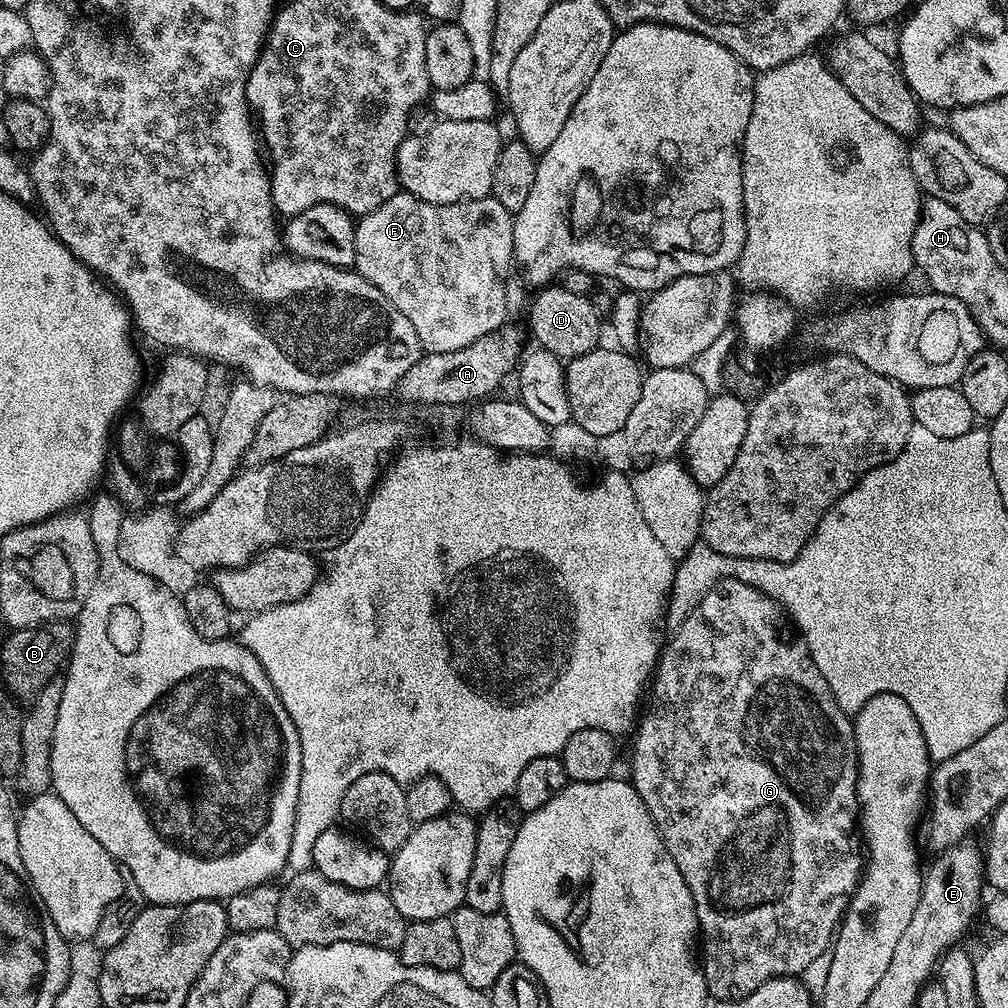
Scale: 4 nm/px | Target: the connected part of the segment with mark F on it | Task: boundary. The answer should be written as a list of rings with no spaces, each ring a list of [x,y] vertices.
[[[400,190],[397,191],[394,198],[390,198],[390,202],[382,202],[382,206],[378,206],[378,210],[359,217],[356,226],[356,237],[354,238],[354,250],[356,251],[354,268],[362,278],[366,278],[368,282],[373,283],[410,320],[424,352],[462,350],[463,347],[470,346],[472,342],[478,341],[478,338],[482,338],[483,335],[498,330],[509,319],[508,271],[514,268],[512,254],[512,243],[514,242],[513,219],[513,213],[508,212],[506,206],[502,206],[502,202],[498,202],[491,194],[477,200],[463,200],[453,204],[431,204],[430,202],[422,202],[408,192]]]

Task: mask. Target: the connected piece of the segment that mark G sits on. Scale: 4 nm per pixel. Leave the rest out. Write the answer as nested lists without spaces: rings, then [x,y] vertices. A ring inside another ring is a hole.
[[[717,580],[715,586],[702,598],[702,602],[698,602],[698,606],[694,606],[694,610],[688,613],[687,618],[682,622],[682,626],[678,626],[678,630],[667,637],[660,653],[660,659],[656,661],[655,673],[650,681],[652,701],[649,702],[648,709],[646,709],[647,704],[643,709],[642,715],[638,720],[638,727],[634,732],[636,745],[632,748],[632,776],[630,775],[630,783],[636,787],[638,798],[642,798],[646,810],[650,810],[650,818],[654,818],[662,842],[666,846],[666,850],[670,850],[670,858],[674,858],[674,866],[678,866],[678,870],[682,870],[682,878],[686,878],[686,886],[690,886],[690,894],[694,898],[694,906],[696,907],[696,922],[699,931],[702,933],[704,981],[708,987],[709,997],[713,1001],[740,1000],[743,996],[749,996],[751,992],[758,990],[758,986],[762,986],[771,980],[776,980],[779,976],[799,977],[806,970],[806,966],[813,962],[814,958],[817,958],[818,955],[830,948],[840,927],[840,922],[844,919],[844,911],[848,909],[848,904],[851,902],[853,894],[856,893],[856,885],[860,883],[862,875],[862,852],[861,849],[860,852],[856,849],[856,840],[858,844],[856,783],[860,773],[860,763],[856,753],[856,729],[849,713],[842,711],[838,706],[838,702],[834,702],[834,698],[830,694],[830,686],[826,686],[826,678],[822,678],[822,674],[818,674],[818,666],[814,666],[814,662],[809,658],[808,649],[804,647],[803,643],[796,642],[796,644],[791,644],[790,641],[783,640],[780,637],[779,615],[781,616],[781,613],[778,611],[776,601],[760,591],[759,588],[737,580]]]

